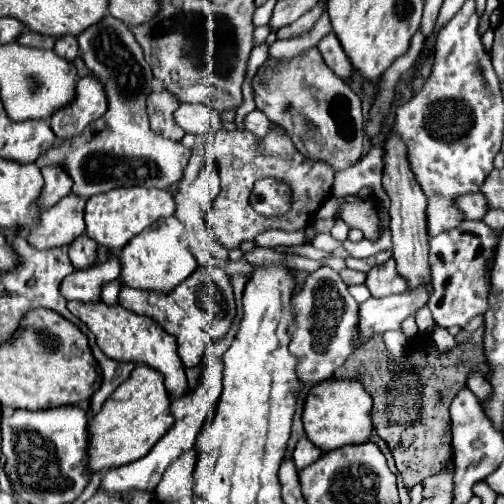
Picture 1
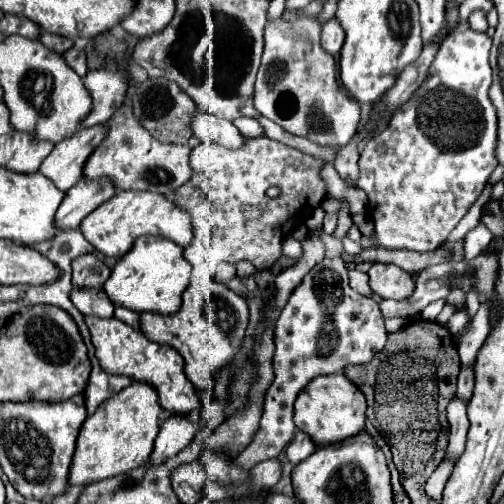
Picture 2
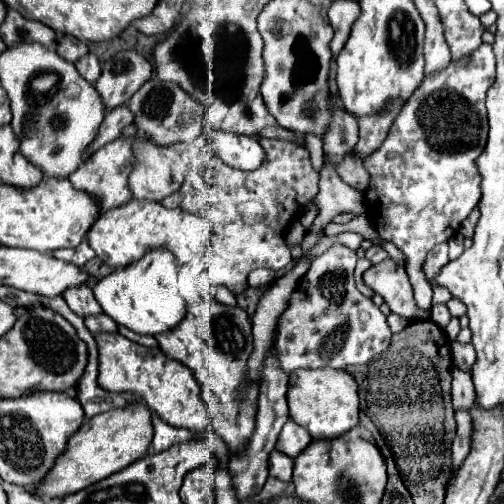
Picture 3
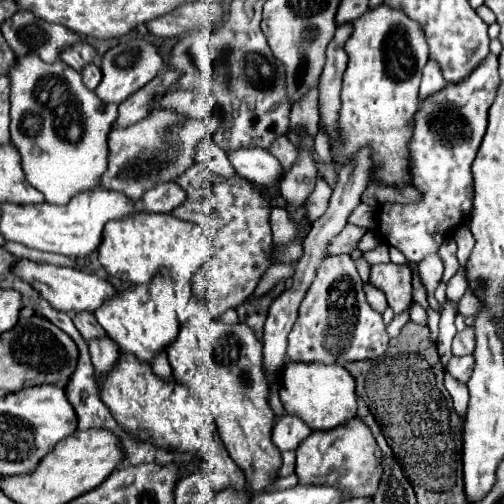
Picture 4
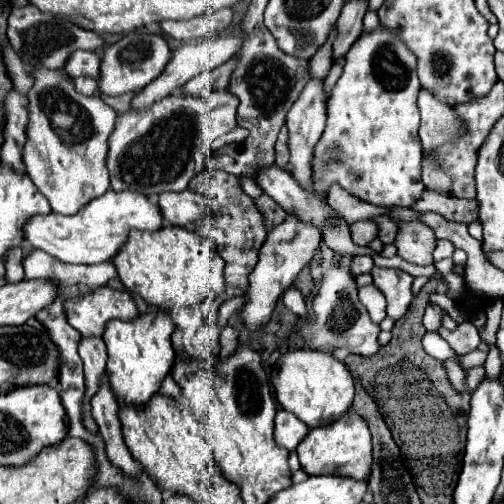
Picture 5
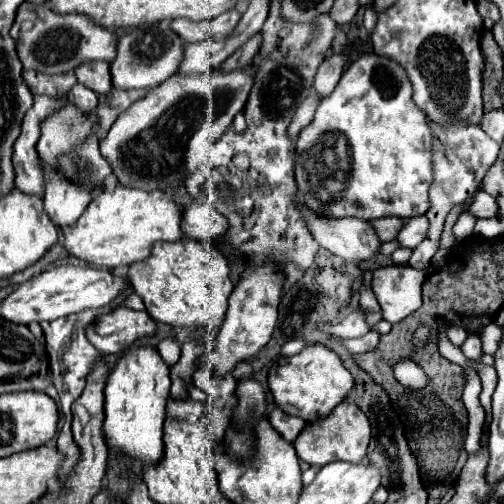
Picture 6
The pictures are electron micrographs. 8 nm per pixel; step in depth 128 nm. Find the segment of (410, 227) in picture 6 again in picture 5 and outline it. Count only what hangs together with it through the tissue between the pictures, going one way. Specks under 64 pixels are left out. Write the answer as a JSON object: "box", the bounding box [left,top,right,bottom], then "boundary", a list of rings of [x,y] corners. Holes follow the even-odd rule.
{"box":[374,218,398,244],"boundary":[[[374,218],[376,220],[376,224],[378,224],[378,228],[380,228],[380,240],[384,242],[384,244],[394,244],[394,240],[396,240],[396,234],[398,234],[398,226],[390,220],[390,218]]]}

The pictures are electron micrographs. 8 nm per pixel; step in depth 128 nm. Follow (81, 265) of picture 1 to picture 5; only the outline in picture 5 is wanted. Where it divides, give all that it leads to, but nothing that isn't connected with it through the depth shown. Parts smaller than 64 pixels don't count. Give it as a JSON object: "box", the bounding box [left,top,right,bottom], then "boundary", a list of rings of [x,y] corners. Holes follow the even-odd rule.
{"box":[78,338,106,432],"boundary":[[[82,338],[78,346],[80,358],[84,362],[84,378],[86,378],[86,394],[84,394],[84,426],[90,432],[98,432],[98,424],[92,418],[92,396],[102,386],[102,376],[106,370],[106,344],[102,338]]]}

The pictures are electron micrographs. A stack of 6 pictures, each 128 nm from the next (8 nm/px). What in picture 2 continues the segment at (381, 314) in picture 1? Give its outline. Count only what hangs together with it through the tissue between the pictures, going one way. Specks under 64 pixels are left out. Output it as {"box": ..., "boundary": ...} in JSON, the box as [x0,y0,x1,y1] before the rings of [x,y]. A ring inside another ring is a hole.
{"box":[380,248,500,326],"boundary":[[[484,248],[480,252],[480,256],[472,258],[472,260],[458,260],[458,262],[444,262],[444,264],[438,264],[438,266],[428,266],[426,270],[422,270],[416,278],[416,290],[414,294],[404,300],[404,302],[394,302],[394,300],[382,300],[380,302],[380,310],[384,314],[384,318],[390,318],[390,316],[410,316],[414,312],[420,312],[426,308],[428,302],[432,300],[438,300],[438,298],[444,298],[448,296],[448,292],[452,292],[452,288],[460,288],[464,294],[470,292],[470,288],[476,288],[478,290],[478,300],[480,304],[486,304],[488,306],[488,322],[490,326],[496,326],[496,320],[500,320],[500,310],[496,308],[498,306],[498,298],[496,298],[496,272],[498,272],[498,248]]]}

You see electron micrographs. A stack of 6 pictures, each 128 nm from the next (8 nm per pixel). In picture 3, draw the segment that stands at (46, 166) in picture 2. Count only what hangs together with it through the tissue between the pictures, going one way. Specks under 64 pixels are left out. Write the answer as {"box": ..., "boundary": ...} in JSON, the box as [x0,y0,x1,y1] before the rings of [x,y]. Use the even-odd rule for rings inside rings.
{"box":[88,106,134,154],"boundary":[[[120,106],[116,110],[110,110],[100,126],[100,132],[98,132],[98,138],[92,142],[92,146],[88,148],[88,154],[92,154],[96,148],[116,140],[120,136],[120,132],[128,126],[128,124],[134,124],[132,122],[132,110],[128,110],[128,106]]]}

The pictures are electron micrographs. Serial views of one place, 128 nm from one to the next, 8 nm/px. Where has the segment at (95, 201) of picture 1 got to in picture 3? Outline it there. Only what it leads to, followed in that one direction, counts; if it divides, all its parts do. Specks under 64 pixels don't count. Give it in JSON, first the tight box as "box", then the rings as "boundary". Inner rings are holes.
{"box":[88,198,202,270],"boundary":[[[134,198],[124,206],[118,206],[100,214],[100,220],[96,220],[96,224],[88,232],[88,244],[96,252],[96,256],[114,270],[134,264],[146,252],[156,250],[156,248],[170,250],[176,256],[178,264],[184,266],[190,262],[190,258],[198,256],[202,248],[200,220],[202,218],[182,212],[180,208],[168,210],[162,204]]]}

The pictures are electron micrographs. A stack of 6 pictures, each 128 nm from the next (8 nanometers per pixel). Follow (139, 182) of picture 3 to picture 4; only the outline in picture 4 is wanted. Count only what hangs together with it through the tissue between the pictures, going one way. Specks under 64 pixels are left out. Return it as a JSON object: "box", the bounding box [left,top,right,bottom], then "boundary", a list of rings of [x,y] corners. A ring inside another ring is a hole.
{"box":[142,184,186,214],"boundary":[[[158,184],[152,190],[148,190],[142,198],[144,210],[152,214],[170,214],[178,204],[184,204],[186,196],[184,190],[178,184]]]}

